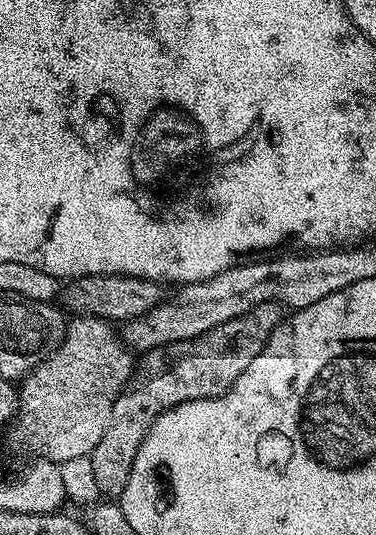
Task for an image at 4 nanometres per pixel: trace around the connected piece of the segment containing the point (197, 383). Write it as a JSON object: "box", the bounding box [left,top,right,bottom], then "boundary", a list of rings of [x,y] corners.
{"box":[89,300,283,497],"boundary":[[[269,300],[248,314],[232,318],[232,322],[224,322],[196,338],[172,342],[141,353],[133,376],[116,398],[116,406],[112,406],[112,418],[108,422],[108,430],[104,430],[104,438],[96,442],[89,455],[96,474],[96,486],[100,486],[102,496],[121,497],[132,474],[132,462],[158,416],[189,400],[223,396],[234,385],[236,378],[248,370],[252,358],[264,350],[268,338],[283,319],[283,305]]]}

